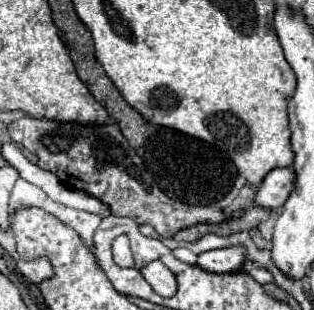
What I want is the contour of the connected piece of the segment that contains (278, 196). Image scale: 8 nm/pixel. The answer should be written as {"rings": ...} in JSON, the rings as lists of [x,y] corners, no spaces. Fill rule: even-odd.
{"rings":[[[290,167],[272,169],[260,183],[254,195],[254,203],[264,209],[276,211],[284,205],[284,201],[292,193],[292,185],[294,185],[294,173]]]}

